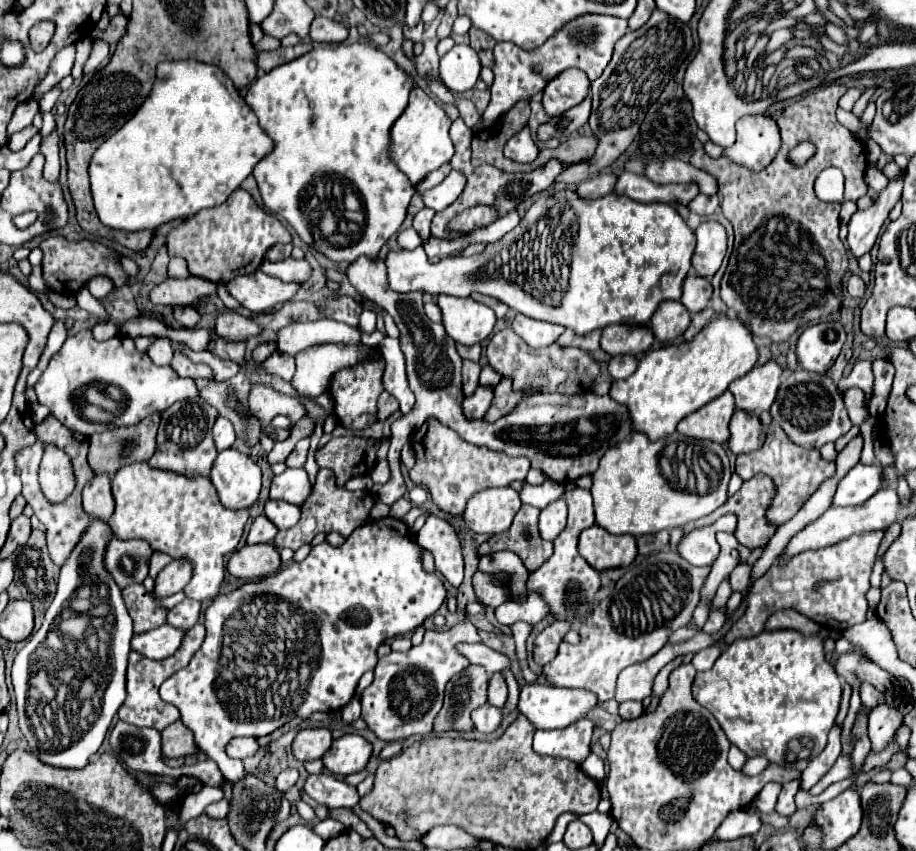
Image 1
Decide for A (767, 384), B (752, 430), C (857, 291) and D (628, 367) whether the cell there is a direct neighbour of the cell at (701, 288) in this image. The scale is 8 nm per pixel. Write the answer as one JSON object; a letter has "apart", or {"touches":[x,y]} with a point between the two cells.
{"A":"apart","B":"apart","C":"apart","D":"apart"}

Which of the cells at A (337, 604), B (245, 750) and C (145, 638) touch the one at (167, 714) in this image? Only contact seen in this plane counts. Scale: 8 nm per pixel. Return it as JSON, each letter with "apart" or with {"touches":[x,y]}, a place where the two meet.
{"A":{"touches":[180,669]},"B":"apart","C":{"touches":[164,657]}}

